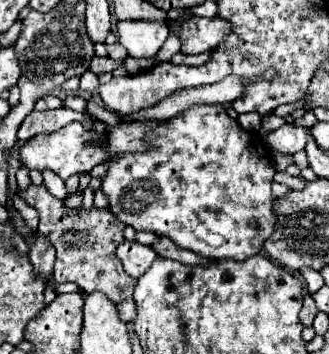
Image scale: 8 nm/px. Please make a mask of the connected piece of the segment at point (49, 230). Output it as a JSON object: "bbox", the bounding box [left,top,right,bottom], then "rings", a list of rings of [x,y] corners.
{"bbox":[20,185,136,323],"rings":[[[32,185],[28,191],[20,191],[20,195],[26,199],[26,203],[40,211],[40,225],[38,231],[46,235],[54,247],[56,247],[56,265],[54,265],[54,281],[76,283],[82,291],[92,293],[100,291],[108,295],[120,311],[120,319],[130,323],[136,317],[136,305],[132,299],[132,291],[136,287],[136,279],[126,275],[122,269],[120,259],[116,257],[116,247],[124,239],[124,223],[118,223],[110,211],[98,211],[96,207],[88,211],[84,217],[80,217],[80,211],[70,211],[64,207],[62,199],[56,199],[46,191],[46,187]]]}

